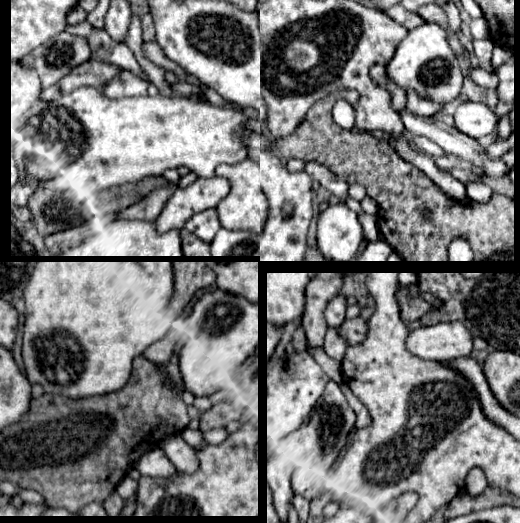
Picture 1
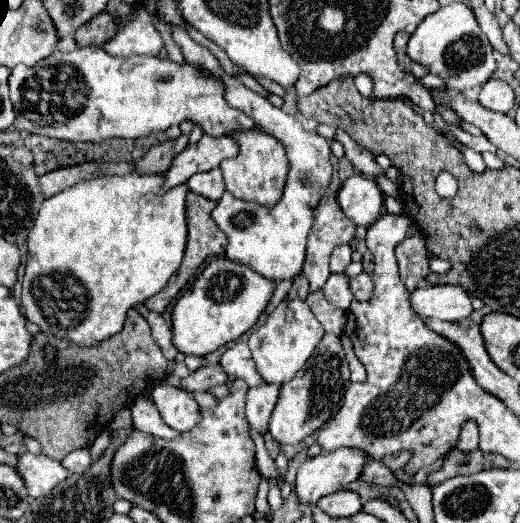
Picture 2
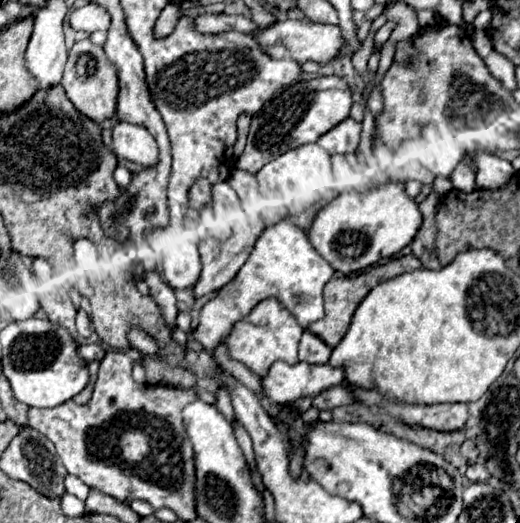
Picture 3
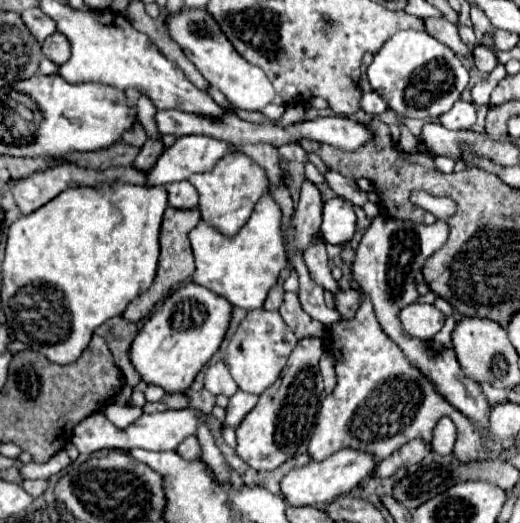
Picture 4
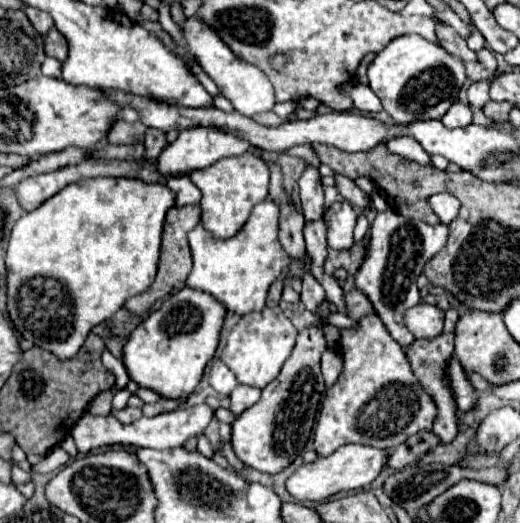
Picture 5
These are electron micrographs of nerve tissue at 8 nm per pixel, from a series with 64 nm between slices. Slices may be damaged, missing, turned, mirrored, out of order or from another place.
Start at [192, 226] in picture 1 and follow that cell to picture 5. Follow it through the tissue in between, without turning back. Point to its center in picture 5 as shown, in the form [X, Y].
[186, 194]

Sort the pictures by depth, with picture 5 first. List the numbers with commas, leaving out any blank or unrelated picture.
5, 4, 3, 2, 1

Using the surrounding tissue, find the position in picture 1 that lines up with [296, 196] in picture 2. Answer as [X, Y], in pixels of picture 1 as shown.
[278, 232]

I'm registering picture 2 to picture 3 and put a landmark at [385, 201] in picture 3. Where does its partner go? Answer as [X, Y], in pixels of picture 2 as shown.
[207, 344]

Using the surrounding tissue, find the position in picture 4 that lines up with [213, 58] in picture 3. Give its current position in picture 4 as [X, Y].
[385, 431]

